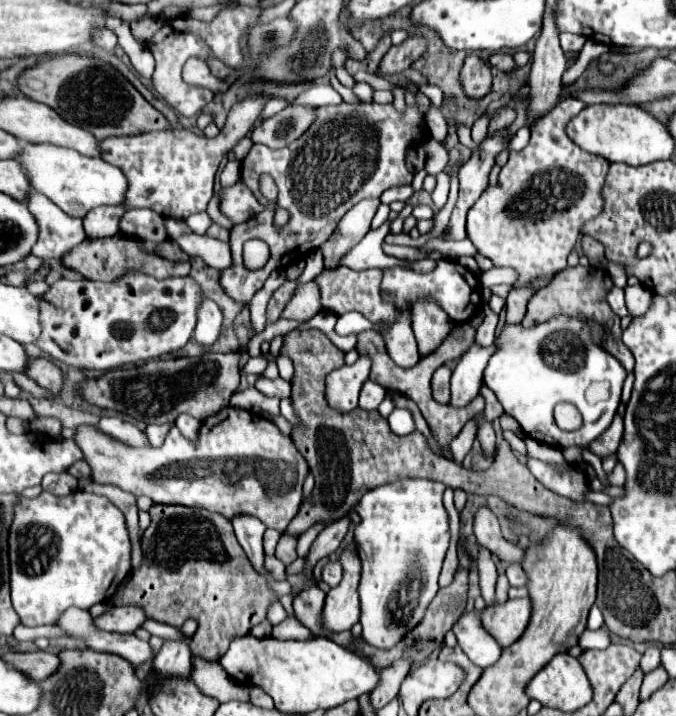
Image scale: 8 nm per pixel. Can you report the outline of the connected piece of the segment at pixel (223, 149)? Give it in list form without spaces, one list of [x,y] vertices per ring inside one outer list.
[[[256,95],[236,103],[228,113],[224,129],[214,139],[198,137],[186,129],[142,133],[134,137],[112,137],[100,143],[102,159],[120,167],[128,177],[130,193],[126,195],[126,203],[130,203],[130,207],[150,207],[172,219],[188,219],[192,213],[206,209],[214,195],[214,177],[222,155],[232,151],[232,147],[252,129],[266,101],[266,95]]]

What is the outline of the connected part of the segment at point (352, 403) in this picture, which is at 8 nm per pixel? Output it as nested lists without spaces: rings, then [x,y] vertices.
[[[360,355],[354,365],[344,365],[326,377],[326,399],[330,407],[338,411],[352,411],[358,407],[358,393],[370,375],[372,361],[368,355]]]

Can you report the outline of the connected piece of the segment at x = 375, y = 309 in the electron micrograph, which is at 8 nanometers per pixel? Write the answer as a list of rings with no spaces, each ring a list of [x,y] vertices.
[[[338,267],[334,271],[322,271],[314,281],[320,289],[322,311],[326,311],[326,313],[344,315],[348,311],[358,311],[372,323],[394,323],[400,315],[400,309],[382,297],[382,291],[380,291],[382,271],[380,269],[352,271],[348,267]]]

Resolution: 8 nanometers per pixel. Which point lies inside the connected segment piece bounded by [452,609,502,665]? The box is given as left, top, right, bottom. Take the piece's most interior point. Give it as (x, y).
(473, 639)

